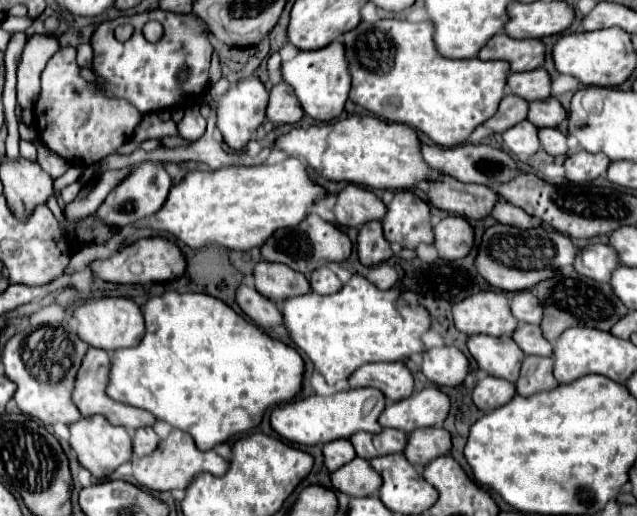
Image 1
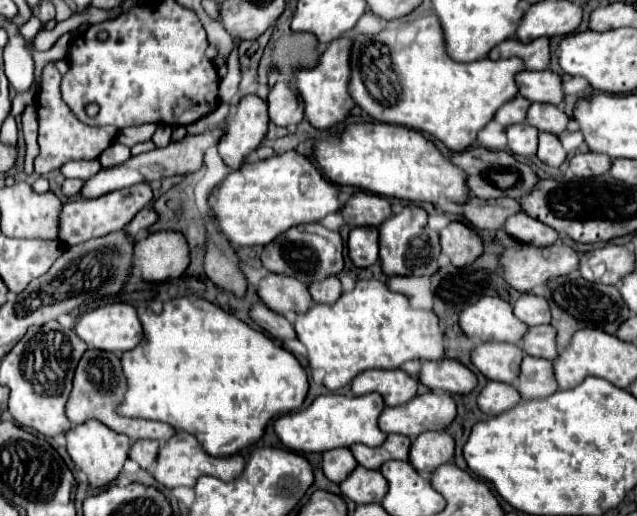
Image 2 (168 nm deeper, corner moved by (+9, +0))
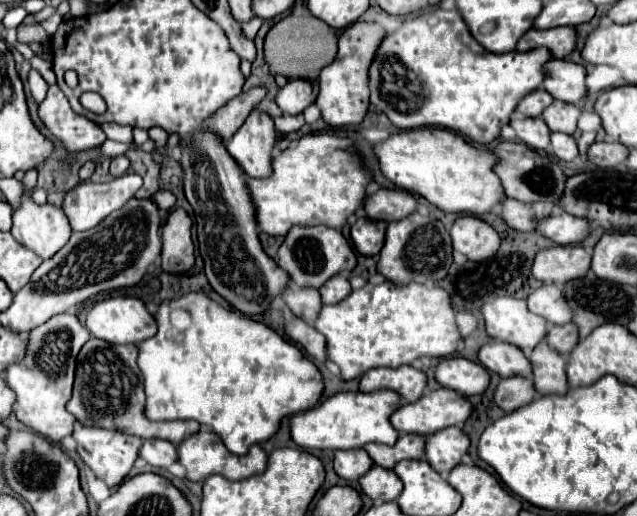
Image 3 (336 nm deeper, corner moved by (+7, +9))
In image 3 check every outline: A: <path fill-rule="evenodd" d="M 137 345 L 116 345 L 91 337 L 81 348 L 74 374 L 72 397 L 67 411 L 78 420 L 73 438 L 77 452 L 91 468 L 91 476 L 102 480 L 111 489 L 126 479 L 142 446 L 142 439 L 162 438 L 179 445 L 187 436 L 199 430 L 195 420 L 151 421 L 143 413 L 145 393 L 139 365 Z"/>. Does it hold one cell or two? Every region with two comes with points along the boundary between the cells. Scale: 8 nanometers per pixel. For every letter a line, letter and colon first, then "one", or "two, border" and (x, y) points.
A: two, border (78, 420), (85, 425), (98, 425), (103, 428), (119, 430), (141, 439)

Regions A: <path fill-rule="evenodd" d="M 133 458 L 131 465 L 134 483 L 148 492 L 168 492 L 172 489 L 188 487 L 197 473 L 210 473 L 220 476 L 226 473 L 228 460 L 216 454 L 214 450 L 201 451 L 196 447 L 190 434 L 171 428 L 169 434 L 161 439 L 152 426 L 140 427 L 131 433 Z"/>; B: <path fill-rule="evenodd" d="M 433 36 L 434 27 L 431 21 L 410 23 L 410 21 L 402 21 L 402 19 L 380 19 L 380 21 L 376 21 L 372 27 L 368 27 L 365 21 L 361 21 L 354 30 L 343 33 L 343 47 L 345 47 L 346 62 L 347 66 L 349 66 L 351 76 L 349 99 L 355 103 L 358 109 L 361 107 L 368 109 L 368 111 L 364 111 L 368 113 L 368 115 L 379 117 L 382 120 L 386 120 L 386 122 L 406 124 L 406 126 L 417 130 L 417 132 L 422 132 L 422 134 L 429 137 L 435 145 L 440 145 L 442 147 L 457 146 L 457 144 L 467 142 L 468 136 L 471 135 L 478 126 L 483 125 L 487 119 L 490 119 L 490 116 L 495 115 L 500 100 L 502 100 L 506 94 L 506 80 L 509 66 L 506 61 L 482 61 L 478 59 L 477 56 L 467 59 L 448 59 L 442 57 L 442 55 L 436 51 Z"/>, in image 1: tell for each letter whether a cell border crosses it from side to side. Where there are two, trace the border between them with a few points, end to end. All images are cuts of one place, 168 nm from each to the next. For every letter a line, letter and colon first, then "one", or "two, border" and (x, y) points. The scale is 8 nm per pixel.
A: two, border (162, 439), (148, 454), (134, 457)
B: one

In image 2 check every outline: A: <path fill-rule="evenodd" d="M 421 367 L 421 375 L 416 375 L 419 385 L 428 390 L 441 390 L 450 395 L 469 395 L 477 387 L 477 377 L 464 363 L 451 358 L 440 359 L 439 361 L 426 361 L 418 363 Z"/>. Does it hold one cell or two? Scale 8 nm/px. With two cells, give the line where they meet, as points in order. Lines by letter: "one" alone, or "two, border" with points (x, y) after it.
A: one

